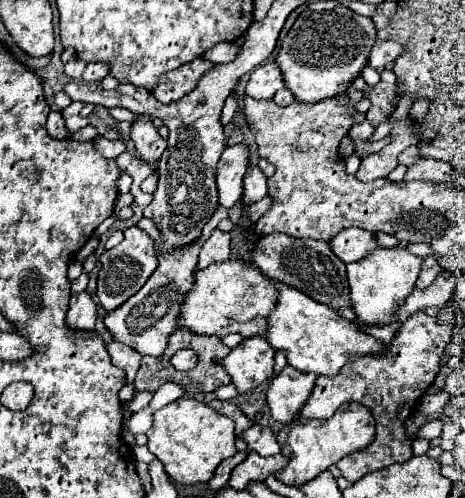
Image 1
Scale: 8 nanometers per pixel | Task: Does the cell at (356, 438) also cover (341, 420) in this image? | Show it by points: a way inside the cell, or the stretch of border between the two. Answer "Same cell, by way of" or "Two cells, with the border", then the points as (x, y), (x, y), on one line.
Same cell, by way of (350, 429)

